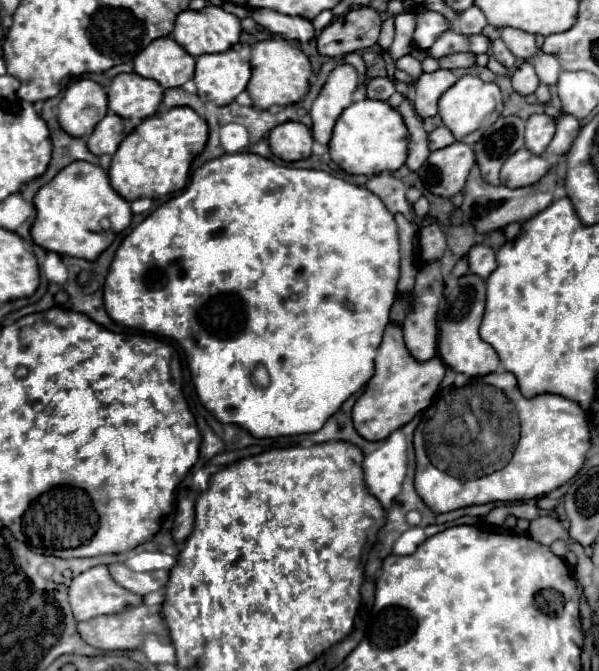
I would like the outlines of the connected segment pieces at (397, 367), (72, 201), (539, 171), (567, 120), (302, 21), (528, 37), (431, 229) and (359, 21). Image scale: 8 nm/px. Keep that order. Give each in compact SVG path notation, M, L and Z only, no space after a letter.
M390 322L376 354L376 374L352 408L352 422L356 432L370 442L388 438L392 432L408 424L420 410L430 406L444 378L444 372L446 368L440 358L432 358L426 362L418 362L416 358L412 358L404 344L402 326L398 322Z
M72 162L60 170L50 184L38 190L34 196L34 206L34 242L48 252L86 260L96 260L112 244L116 234L126 230L132 220L130 204L112 190L102 168L90 162Z
M522 148L504 162L500 180L508 188L524 188L528 184L536 184L542 176L546 176L548 170L550 164L542 156L534 156Z
M564 114L558 118L556 122L556 134L554 140L550 142L546 152L556 152L556 154L566 154L570 144L574 142L574 138L580 132L580 120L572 114Z
M266 8L250 10L250 12L252 12L252 18L262 28L280 36L282 40L292 40L292 42L298 42L298 44L306 44L314 38L314 26L306 18L286 16L286 14L274 12L274 10L266 10Z
M504 28L500 32L500 38L506 42L510 52L516 58L520 58L520 60L528 60L534 54L538 54L538 46L536 46L534 34L528 34L528 32L522 32L522 30L514 30L514 28Z
M436 222L420 228L420 252L424 262L436 262L446 252L446 238Z
M372 8L350 10L334 18L318 36L318 52L322 56L346 56L356 50L366 50L378 42L382 18Z

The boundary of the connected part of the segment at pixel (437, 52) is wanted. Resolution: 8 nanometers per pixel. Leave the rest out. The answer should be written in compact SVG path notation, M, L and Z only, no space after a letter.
M446 30L442 36L438 36L436 44L432 44L432 48L428 48L428 56L440 60L440 58L456 54L456 52L472 52L472 50L476 52L476 44L478 44L478 54L486 54L490 50L490 40L484 38L482 34L464 36L454 30Z

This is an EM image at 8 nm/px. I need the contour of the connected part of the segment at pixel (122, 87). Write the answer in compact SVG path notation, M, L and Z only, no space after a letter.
M136 72L118 74L108 88L108 108L122 118L144 120L158 112L162 96L164 88L156 80L142 78Z

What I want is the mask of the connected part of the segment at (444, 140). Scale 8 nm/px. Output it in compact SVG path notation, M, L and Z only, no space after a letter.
M440 126L428 134L428 142L430 142L430 150L440 150L440 148L446 148L448 144L454 144L456 140L446 126Z

